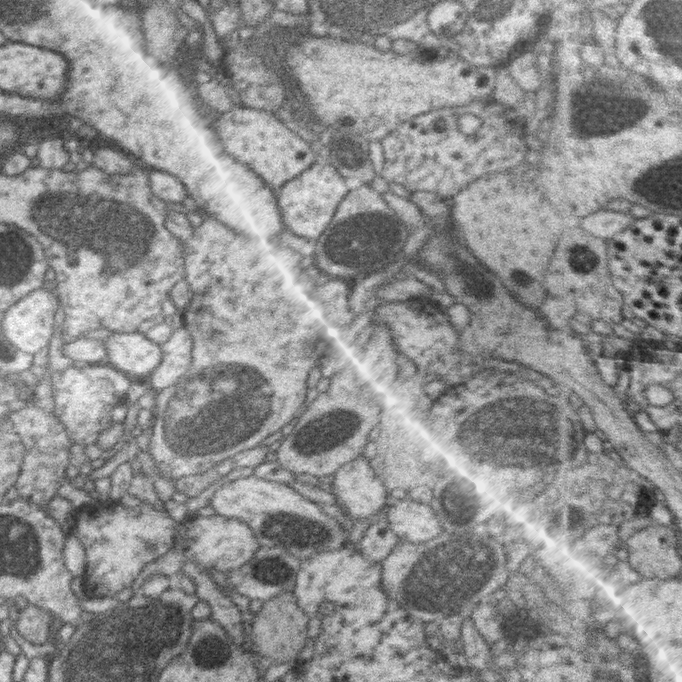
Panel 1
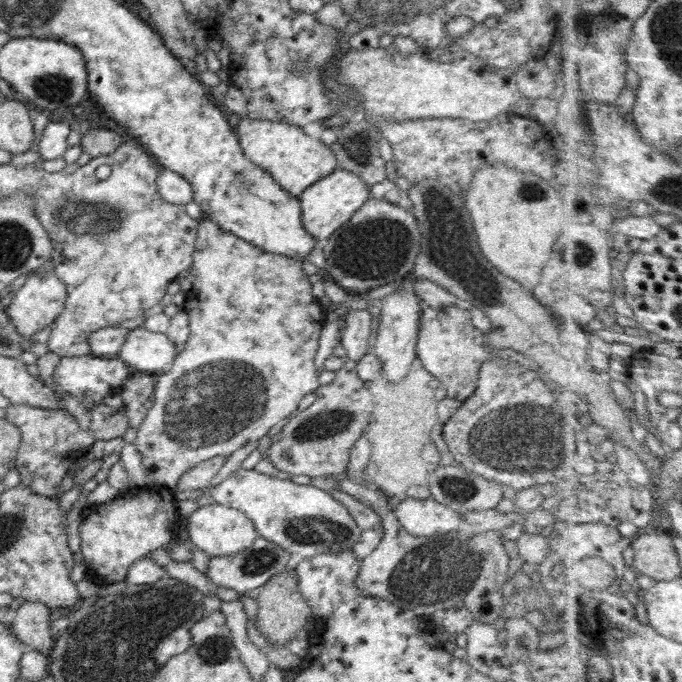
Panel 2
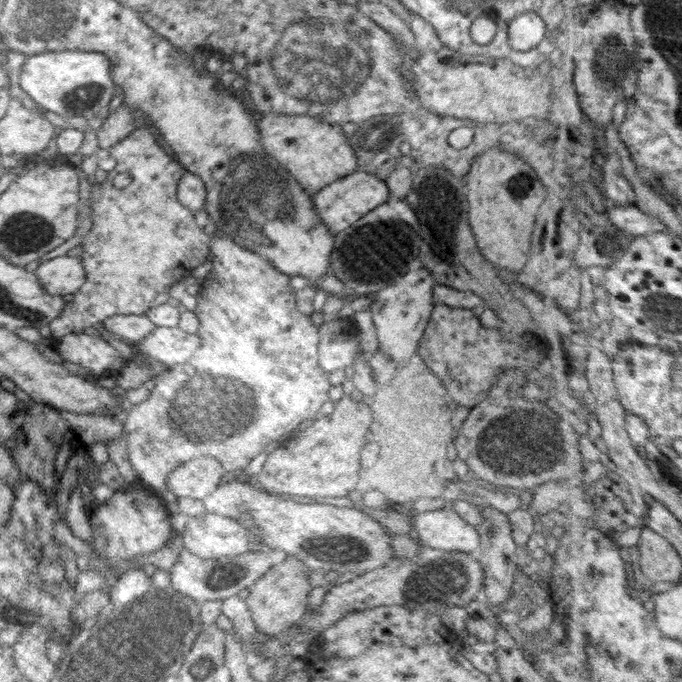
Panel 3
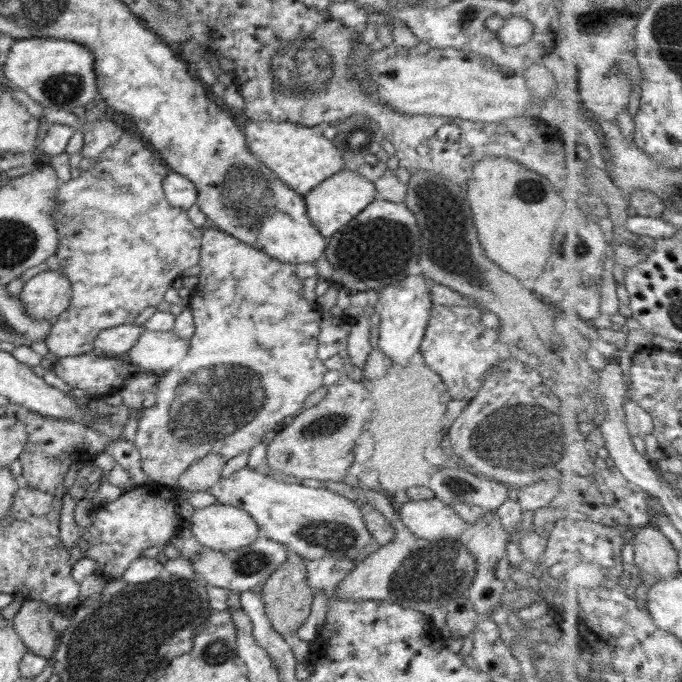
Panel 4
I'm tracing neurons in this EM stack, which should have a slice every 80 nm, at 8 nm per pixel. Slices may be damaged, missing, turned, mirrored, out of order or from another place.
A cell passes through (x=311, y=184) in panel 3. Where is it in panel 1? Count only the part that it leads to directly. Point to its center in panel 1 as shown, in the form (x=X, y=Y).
(x=255, y=138)

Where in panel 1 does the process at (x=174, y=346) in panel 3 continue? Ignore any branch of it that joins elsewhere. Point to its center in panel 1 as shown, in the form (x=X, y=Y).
(x=131, y=353)

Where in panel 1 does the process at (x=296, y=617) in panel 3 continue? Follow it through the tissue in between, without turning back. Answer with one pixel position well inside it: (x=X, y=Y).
(x=281, y=632)

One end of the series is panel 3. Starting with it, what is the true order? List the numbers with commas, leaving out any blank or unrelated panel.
3, 4, 2, 1

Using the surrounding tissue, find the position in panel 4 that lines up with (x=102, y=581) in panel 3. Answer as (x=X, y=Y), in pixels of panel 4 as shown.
(x=110, y=562)

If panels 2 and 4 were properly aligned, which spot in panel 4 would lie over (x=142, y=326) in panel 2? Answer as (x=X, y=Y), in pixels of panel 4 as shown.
(x=142, y=326)

